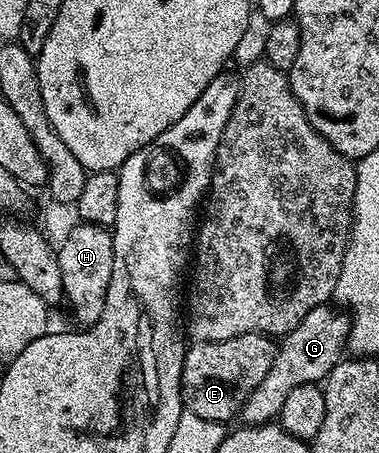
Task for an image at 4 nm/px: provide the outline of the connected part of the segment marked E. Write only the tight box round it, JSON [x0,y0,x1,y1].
[181,334,276,423]

